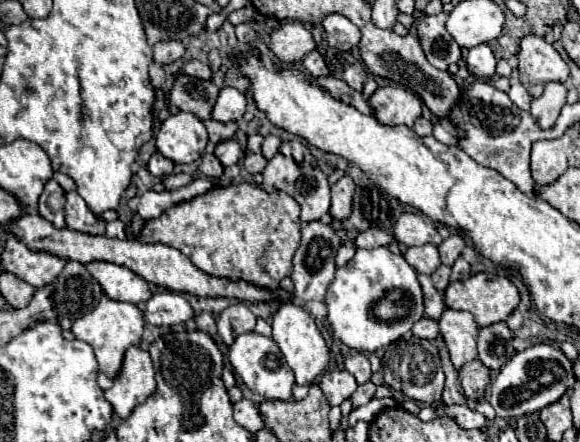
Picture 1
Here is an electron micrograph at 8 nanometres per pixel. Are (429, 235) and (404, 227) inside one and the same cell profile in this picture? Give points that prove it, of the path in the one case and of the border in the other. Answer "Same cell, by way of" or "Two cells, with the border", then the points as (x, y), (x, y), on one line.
Same cell, by way of (414, 234)

